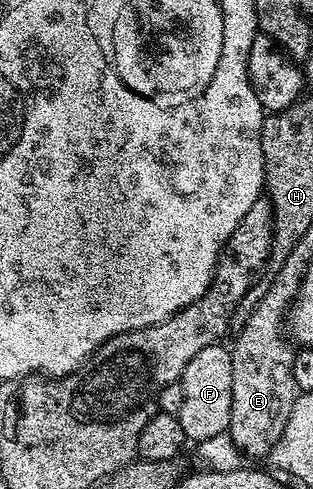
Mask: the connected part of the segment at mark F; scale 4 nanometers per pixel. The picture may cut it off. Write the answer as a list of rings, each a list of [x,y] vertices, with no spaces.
[[[222,343],[204,347],[184,367],[180,378],[184,387],[184,403],[180,403],[177,419],[184,427],[184,435],[191,442],[199,443],[227,432],[232,419],[232,355]]]

